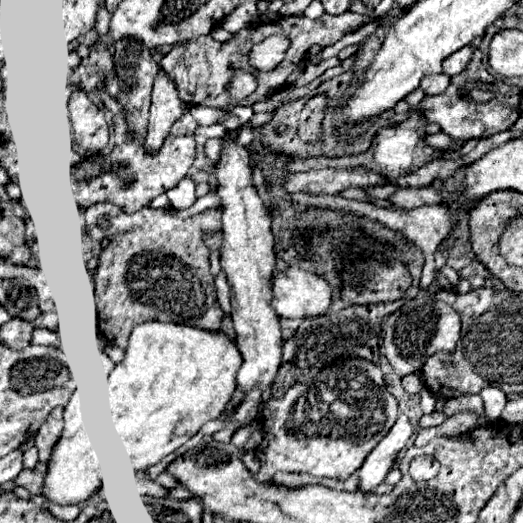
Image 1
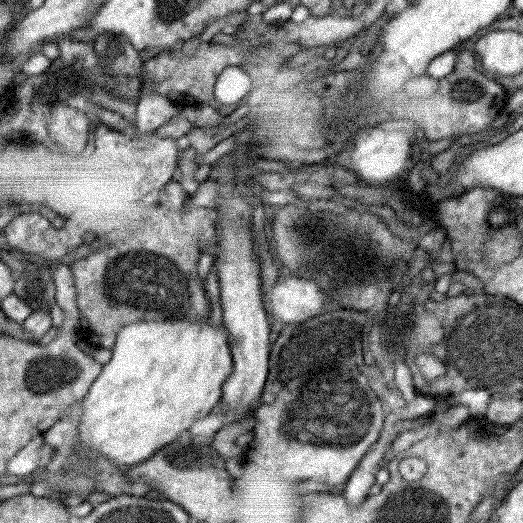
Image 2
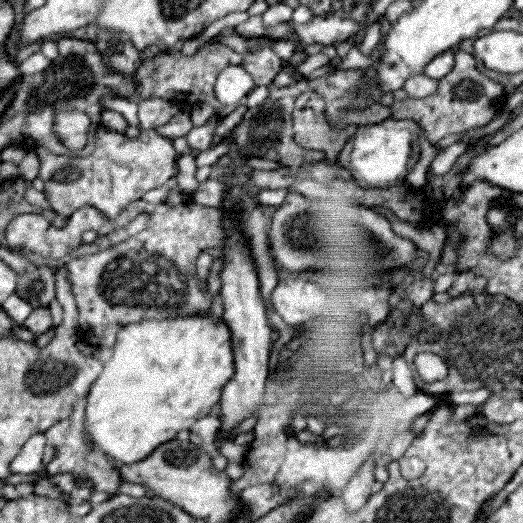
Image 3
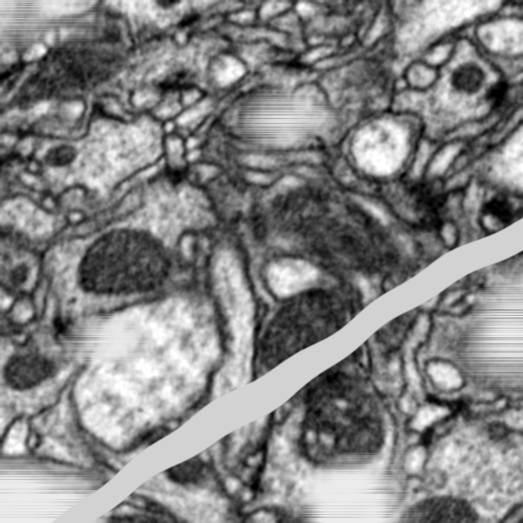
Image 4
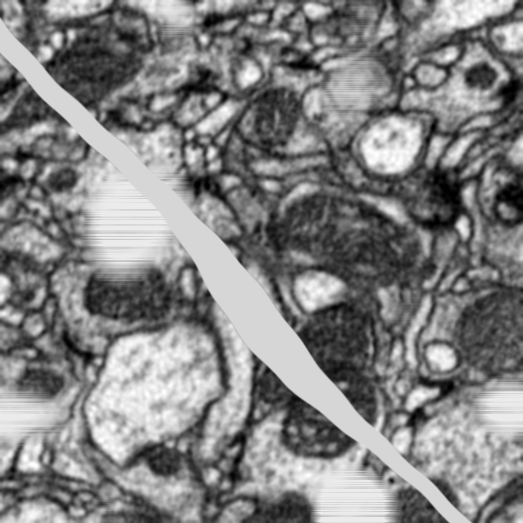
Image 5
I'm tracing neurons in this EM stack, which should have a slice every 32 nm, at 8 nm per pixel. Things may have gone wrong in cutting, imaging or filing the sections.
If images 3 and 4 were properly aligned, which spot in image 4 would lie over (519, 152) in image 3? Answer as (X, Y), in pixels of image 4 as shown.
(515, 154)

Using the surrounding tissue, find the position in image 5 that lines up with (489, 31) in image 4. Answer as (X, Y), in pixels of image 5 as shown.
(502, 33)

